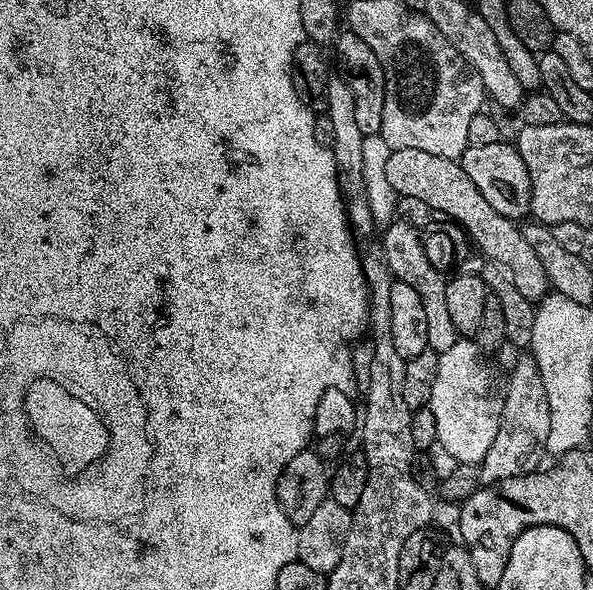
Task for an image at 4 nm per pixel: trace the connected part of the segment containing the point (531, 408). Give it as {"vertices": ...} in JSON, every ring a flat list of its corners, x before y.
{"vertices":[[525,357,515,364,510,378,508,374,508,381,504,386,506,399,500,416,500,428,496,432,496,440,492,440,492,448,488,448,488,456,484,456,478,466,479,483,489,484,508,480,512,476,532,474,543,465,542,454,547,453,546,441,550,427,548,396,544,396,544,380,533,357]]}

